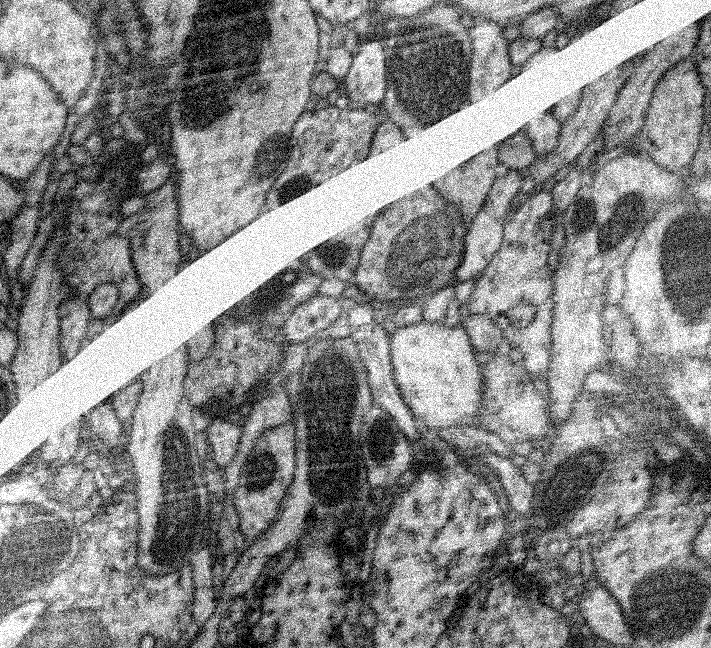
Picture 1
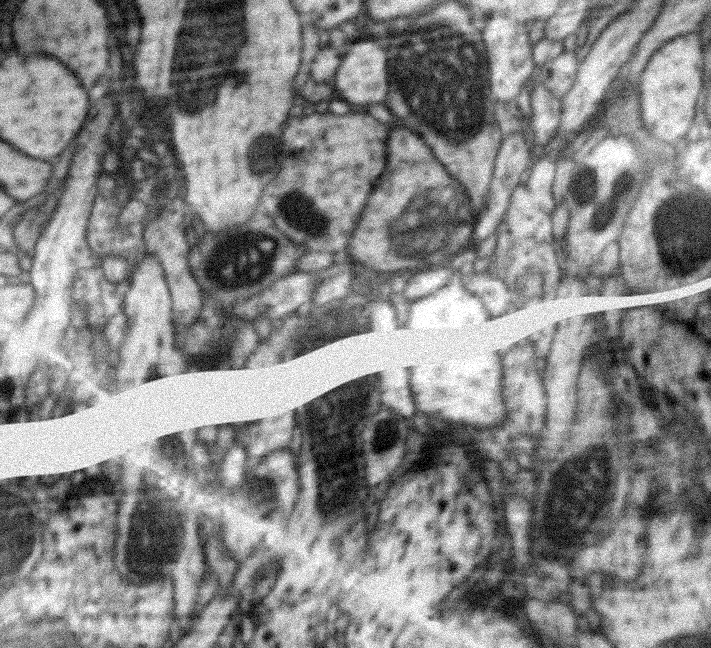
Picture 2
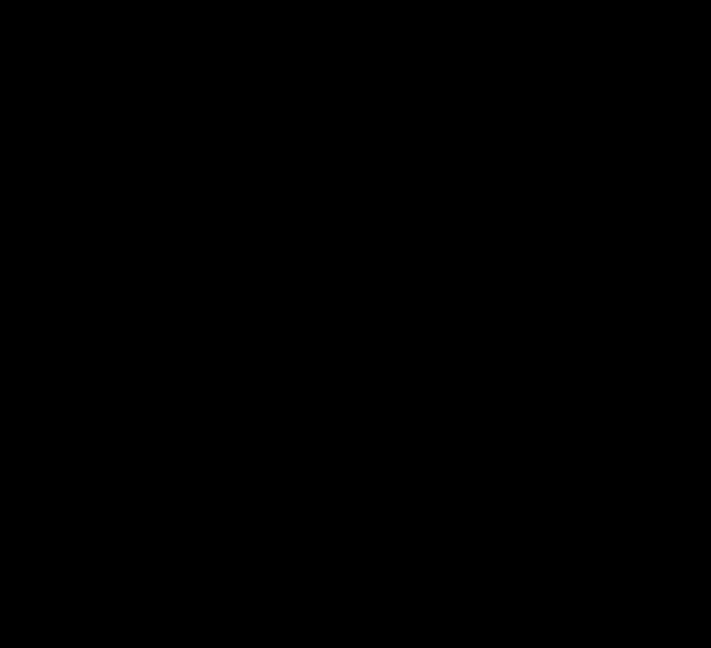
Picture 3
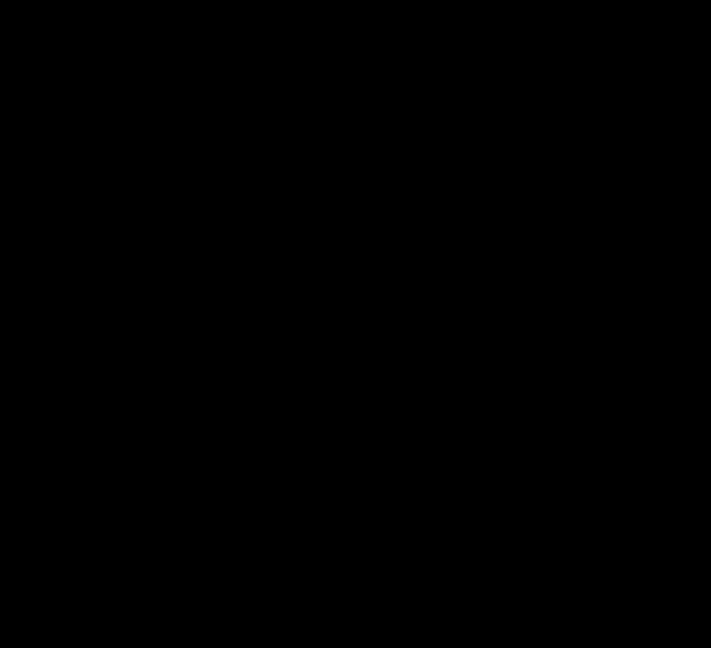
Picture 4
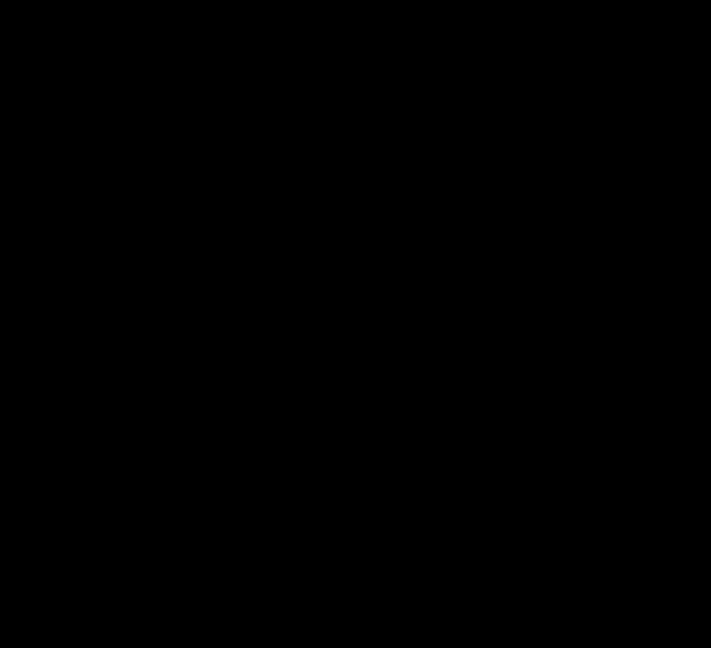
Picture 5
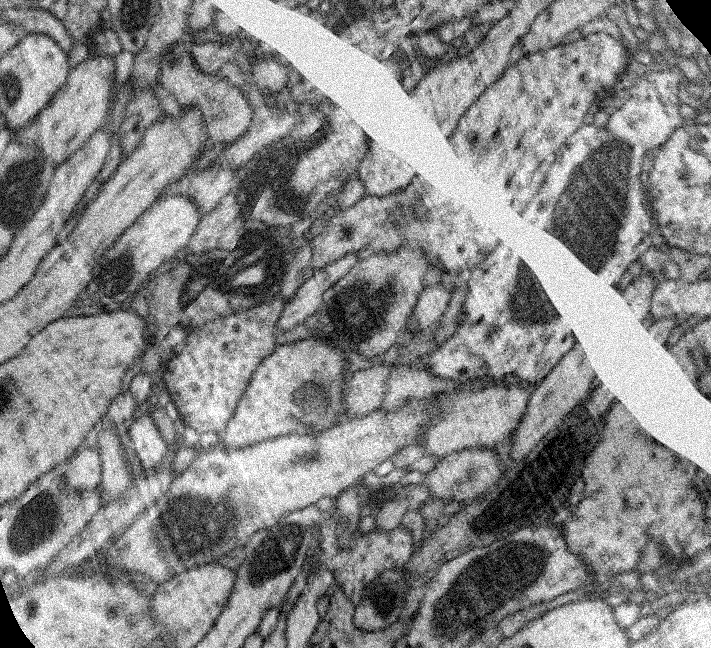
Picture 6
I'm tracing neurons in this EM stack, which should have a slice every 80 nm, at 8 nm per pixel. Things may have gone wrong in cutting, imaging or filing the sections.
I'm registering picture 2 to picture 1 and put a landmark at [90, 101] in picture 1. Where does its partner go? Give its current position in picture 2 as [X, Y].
[104, 87]

